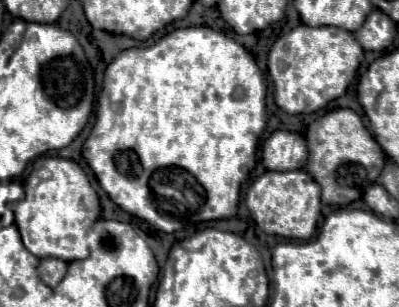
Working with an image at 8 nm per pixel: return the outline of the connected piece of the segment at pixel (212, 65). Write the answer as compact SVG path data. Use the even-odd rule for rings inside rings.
M185 27L185 29L175 29L169 35L165 35L161 41L157 41L151 47L133 47L121 51L105 69L105 79L103 79L103 89L99 93L97 101L97 121L83 143L83 157L97 175L99 185L109 193L111 201L117 203L123 211L131 213L133 217L139 217L159 231L173 233L183 229L183 219L189 221L213 221L213 219L231 219L237 213L237 203L240 200L242 184L248 179L250 172L257 163L255 155L260 138L266 128L266 85L263 83L261 69L257 67L253 55L243 45L233 41L227 33L223 31L213 31L209 27Z

